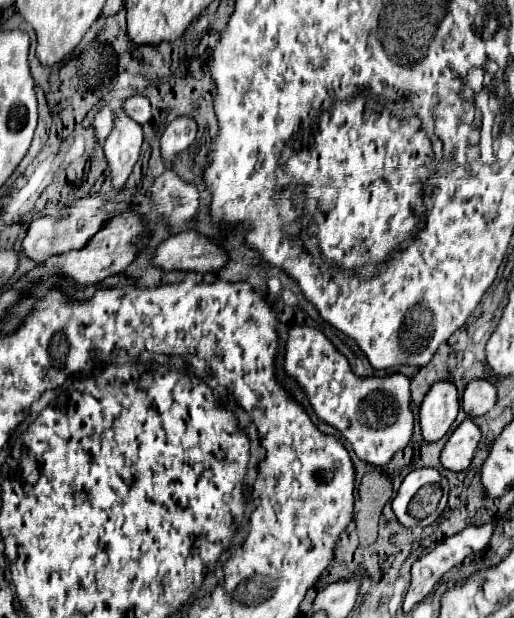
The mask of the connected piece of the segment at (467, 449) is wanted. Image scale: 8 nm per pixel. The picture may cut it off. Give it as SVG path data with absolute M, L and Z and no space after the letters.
M465 419L449 437L447 445L441 451L441 467L453 473L465 471L473 459L473 453L477 449L477 443L481 439L479 427Z

